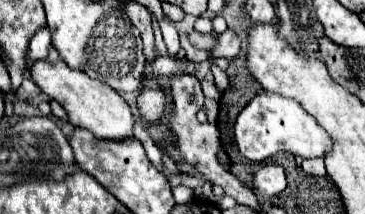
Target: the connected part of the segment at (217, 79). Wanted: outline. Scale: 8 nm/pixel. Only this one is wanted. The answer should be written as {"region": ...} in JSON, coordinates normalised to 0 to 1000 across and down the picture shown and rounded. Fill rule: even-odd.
{"region":[[[584,304],[578,313],[578,332],[586,355],[586,383],[589,397],[603,430],[603,439],[611,439],[622,411],[627,411],[627,364],[619,350],[616,332],[608,332],[597,308]]]}

